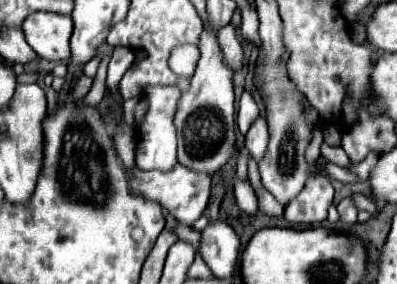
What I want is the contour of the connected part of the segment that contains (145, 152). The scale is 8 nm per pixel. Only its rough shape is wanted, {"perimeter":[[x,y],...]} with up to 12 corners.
{"perimeter":[[146,87],[136,165],[171,170],[178,87]]}

